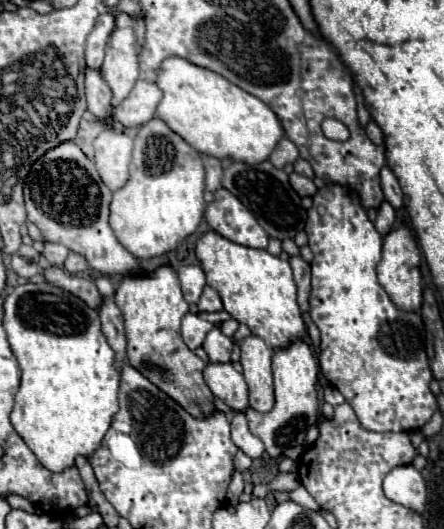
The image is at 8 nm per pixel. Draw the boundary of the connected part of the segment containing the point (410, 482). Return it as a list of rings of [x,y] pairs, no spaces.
[[[398,466],[390,470],[384,478],[384,494],[414,512],[424,512],[426,506],[426,482],[422,474],[412,466]]]

